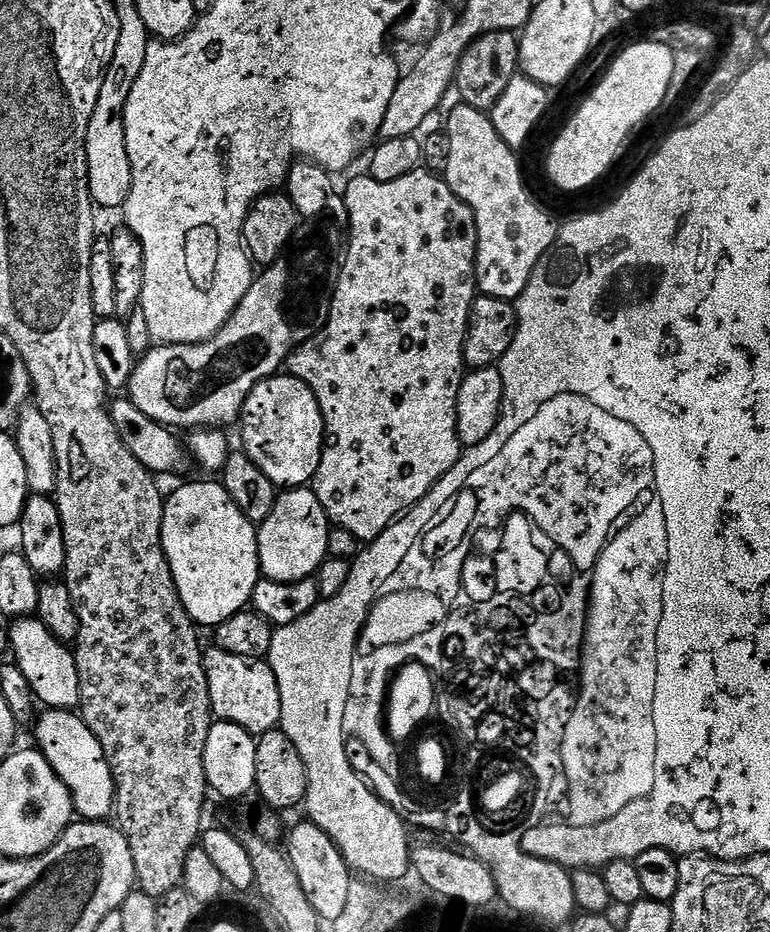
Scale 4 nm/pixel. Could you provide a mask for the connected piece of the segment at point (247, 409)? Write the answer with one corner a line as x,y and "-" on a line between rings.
277,374
275,376
269,376
268,379
263,380
262,382
258,382
254,386
254,390
250,390
250,394
246,398
244,410
240,413
240,419
238,421
238,429
239,428
240,436
244,439
244,445
242,445
243,451
254,463
256,463
258,470
262,470
266,474
266,478
270,478
272,484
287,490
289,488
303,488
309,482
315,481
316,471
320,465
320,451
324,448
324,419
322,418
322,410
314,398
310,386
306,386
306,382
302,382
290,374

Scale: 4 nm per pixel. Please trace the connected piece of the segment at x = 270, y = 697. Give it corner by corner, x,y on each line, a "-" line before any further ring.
209,648
203,651
203,669
213,717
242,726
255,736
275,731
281,720
281,691
272,668
265,661
246,661
221,648

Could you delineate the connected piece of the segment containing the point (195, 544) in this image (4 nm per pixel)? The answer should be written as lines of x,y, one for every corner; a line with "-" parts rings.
204,479
208,480
196,480
193,484
182,485
173,496
169,495
165,499
160,544
164,547
172,580
176,583
180,601
188,615
197,625
215,626
251,605
255,586
262,579
262,573
256,541
257,525
236,505
223,483
216,481
215,484
212,481
215,479

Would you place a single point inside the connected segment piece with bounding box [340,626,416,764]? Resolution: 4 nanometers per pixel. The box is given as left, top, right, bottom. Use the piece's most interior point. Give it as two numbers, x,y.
363,713

